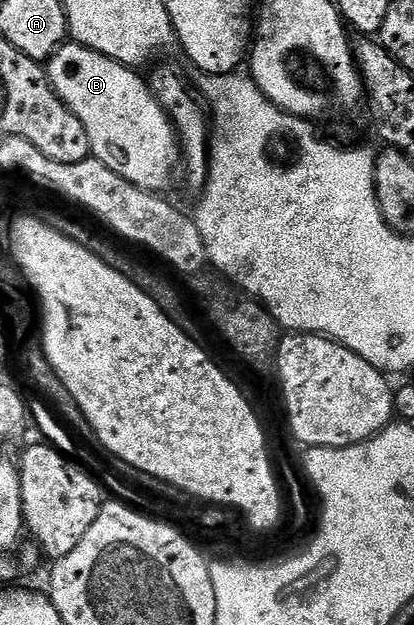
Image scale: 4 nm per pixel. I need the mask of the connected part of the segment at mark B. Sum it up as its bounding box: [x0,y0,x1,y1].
[47,44,179,192]

